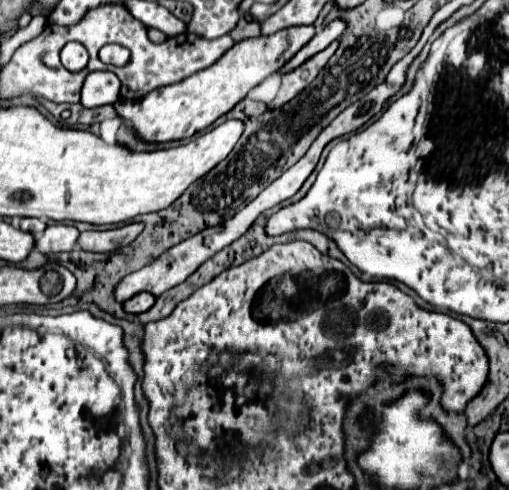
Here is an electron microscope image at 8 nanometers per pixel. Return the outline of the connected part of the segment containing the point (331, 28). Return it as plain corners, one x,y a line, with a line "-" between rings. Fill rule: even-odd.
334,19
332,23
328,23
320,33
314,35
314,39
312,39
310,43
306,43
306,45
294,55
294,59
290,59
290,63
286,63
284,69
290,71
290,69
302,65
306,59
310,59
312,55
316,55
318,51
326,49
334,39
338,39
338,37
344,33
344,27
346,27
346,23
344,23
342,19

